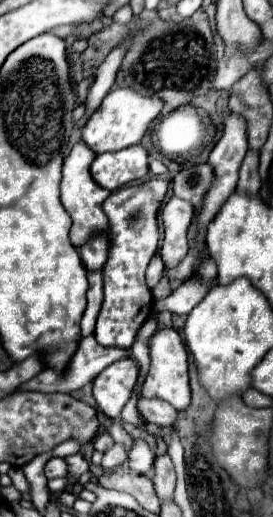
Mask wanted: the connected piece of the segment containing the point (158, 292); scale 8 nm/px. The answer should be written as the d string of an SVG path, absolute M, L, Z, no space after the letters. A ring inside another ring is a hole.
M165 268L163 273L162 273L161 280L151 290L152 295L153 295L155 300L164 299L164 298L168 297L172 292L171 288L170 288L169 280L168 280L167 275L166 275L167 271L168 271L168 269Z

